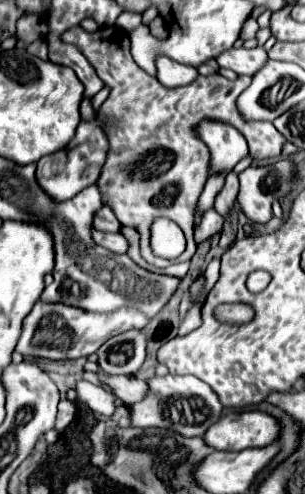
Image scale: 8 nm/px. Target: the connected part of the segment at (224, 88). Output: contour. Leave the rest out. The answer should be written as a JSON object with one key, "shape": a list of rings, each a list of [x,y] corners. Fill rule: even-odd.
{"shape":[[[103,26],[97,32],[69,28],[65,34],[61,34],[61,40],[79,46],[95,66],[99,78],[103,78],[103,82],[111,88],[109,98],[97,112],[99,124],[103,124],[103,130],[109,138],[107,160],[97,180],[103,204],[115,212],[123,226],[135,226],[139,230],[141,254],[149,264],[165,268],[171,262],[157,258],[151,250],[151,222],[155,218],[173,220],[187,238],[185,252],[173,262],[191,260],[195,254],[195,242],[191,238],[195,208],[203,192],[203,180],[209,176],[207,146],[197,138],[195,126],[199,126],[203,120],[231,124],[247,138],[253,160],[265,160],[267,148],[273,148],[273,158],[279,158],[283,152],[283,146],[269,144],[271,138],[267,126],[263,130],[257,122],[243,122],[235,110],[235,100],[251,84],[251,78],[239,76],[237,80],[227,80],[221,74],[211,74],[199,76],[187,86],[167,88],[135,64],[129,52],[129,34],[119,26]],[[155,168],[169,170],[159,174]],[[171,194],[175,194],[173,202]]]}

